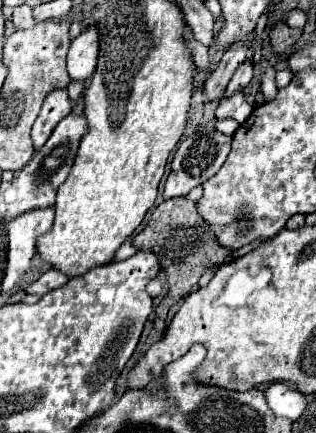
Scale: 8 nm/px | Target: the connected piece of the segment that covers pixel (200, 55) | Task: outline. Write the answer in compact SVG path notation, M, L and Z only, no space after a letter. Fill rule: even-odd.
M185 26L185 32L183 32L183 38L185 38L187 46L191 48L191 52L196 67L204 71L209 71L210 70L209 69L210 61L208 57L209 48L203 46L203 44L195 40L195 36L193 36L193 32L191 32L191 28L189 28L189 26Z

